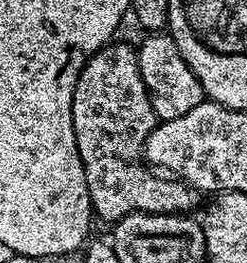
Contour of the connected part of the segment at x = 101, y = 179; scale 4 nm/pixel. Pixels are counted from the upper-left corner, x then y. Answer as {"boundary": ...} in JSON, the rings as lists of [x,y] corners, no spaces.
{"boundary":[[[118,42],[107,43],[87,61],[72,97],[76,149],[84,165],[93,214],[107,225],[129,214],[186,215],[193,212],[200,193],[177,177],[155,173],[144,162],[146,138],[160,121],[152,109],[144,77],[140,77],[137,50]]]}

